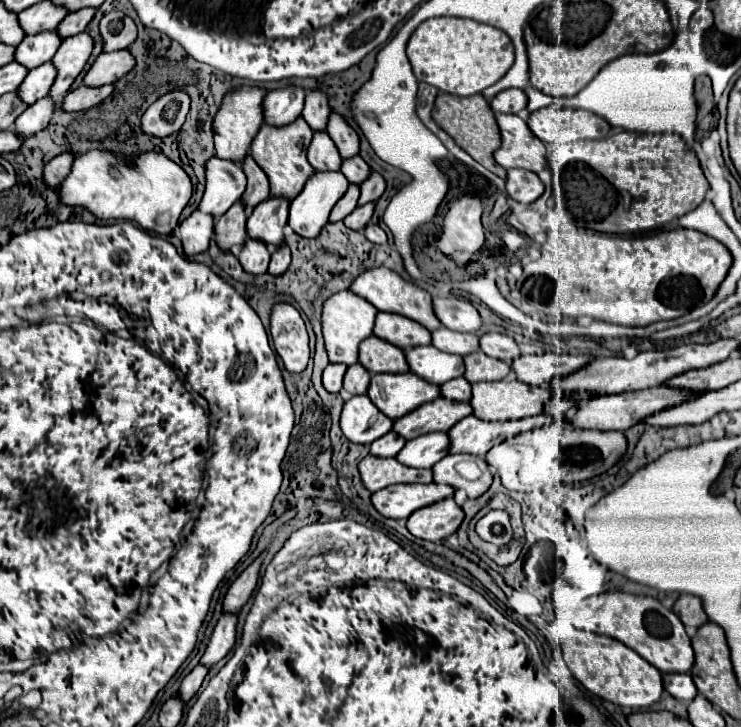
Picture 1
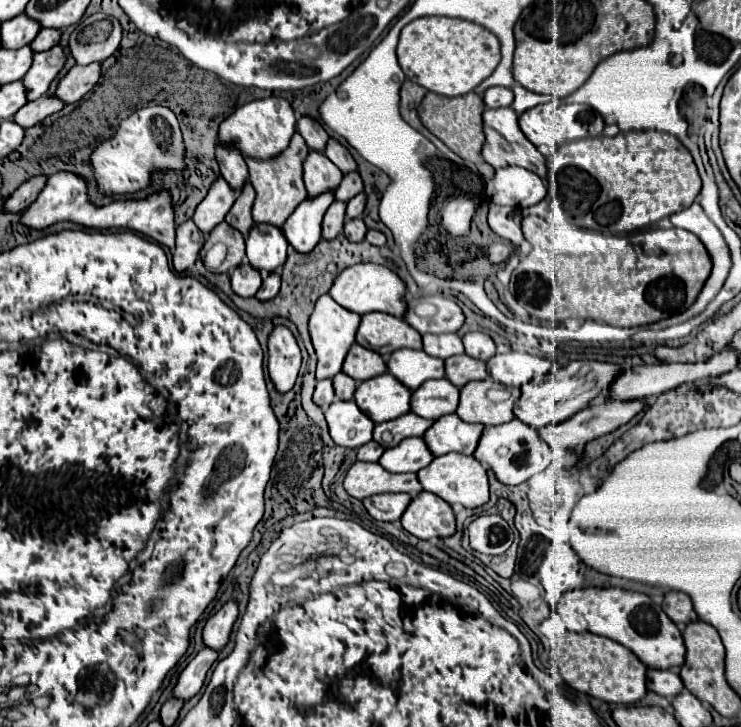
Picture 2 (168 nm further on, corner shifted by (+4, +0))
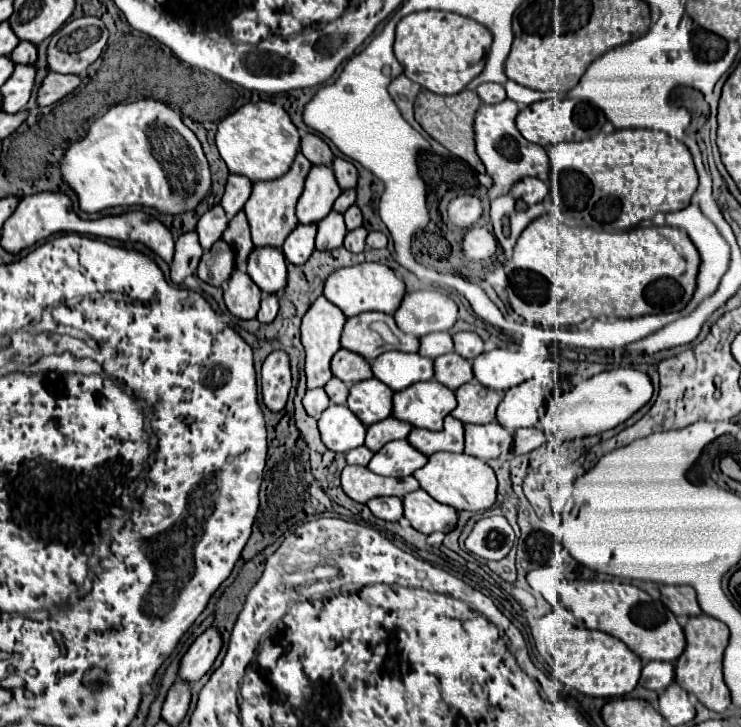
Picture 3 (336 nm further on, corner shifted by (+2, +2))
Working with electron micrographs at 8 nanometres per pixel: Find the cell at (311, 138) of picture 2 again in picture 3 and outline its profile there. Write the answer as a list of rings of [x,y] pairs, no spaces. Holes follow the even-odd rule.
[[[306,134],[302,138],[302,148],[300,152],[316,166],[316,164],[324,164],[324,166],[332,166],[332,160],[334,160],[334,154],[330,152],[328,144],[324,140],[320,140],[318,136],[314,134]]]

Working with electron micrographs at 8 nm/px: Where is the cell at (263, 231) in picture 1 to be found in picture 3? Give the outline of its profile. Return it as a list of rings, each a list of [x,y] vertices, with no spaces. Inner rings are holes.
[[[252,250],[248,258],[248,276],[264,294],[278,294],[286,288],[286,262],[280,250]]]

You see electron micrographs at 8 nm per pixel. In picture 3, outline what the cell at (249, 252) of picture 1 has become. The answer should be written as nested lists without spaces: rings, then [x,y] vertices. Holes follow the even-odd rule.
[[[234,270],[224,292],[224,304],[232,316],[240,320],[250,320],[258,314],[260,294],[260,288],[252,282],[252,278],[248,278],[246,272]]]

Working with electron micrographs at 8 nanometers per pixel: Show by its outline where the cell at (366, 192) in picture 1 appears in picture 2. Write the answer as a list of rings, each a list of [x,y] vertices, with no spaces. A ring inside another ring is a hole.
[[[360,192],[358,196],[354,196],[354,198],[348,202],[346,216],[348,216],[348,218],[358,218],[358,216],[362,216],[364,206],[366,206],[366,192]]]

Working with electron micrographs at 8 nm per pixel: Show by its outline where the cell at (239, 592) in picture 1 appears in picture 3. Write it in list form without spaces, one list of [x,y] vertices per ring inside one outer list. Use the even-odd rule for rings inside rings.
[[[208,628],[202,636],[198,636],[192,646],[186,650],[186,654],[180,660],[178,668],[178,680],[184,680],[188,684],[194,684],[200,680],[214,664],[218,652],[222,646],[222,638],[216,628]]]

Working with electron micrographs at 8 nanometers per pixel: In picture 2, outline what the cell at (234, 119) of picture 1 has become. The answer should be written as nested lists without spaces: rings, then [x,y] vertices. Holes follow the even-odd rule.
[[[216,144],[216,160],[220,164],[220,174],[232,188],[240,190],[248,180],[248,166],[238,148],[228,144]]]

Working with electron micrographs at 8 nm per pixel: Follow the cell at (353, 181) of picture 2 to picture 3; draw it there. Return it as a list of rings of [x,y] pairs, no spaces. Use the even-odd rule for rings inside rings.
[[[346,190],[346,192],[342,192],[342,194],[338,196],[338,200],[334,202],[334,210],[340,212],[340,214],[344,214],[354,202],[356,202],[356,190]]]

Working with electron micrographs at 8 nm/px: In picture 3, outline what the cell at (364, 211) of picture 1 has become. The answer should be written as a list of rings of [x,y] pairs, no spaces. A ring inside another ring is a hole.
[[[356,228],[346,234],[344,238],[344,248],[350,250],[352,254],[360,254],[366,248],[366,228]]]

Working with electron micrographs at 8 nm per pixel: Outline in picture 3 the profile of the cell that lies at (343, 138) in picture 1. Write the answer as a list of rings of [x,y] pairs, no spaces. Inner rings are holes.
[[[336,158],[334,164],[332,164],[332,170],[334,170],[334,176],[336,176],[340,190],[350,190],[350,188],[356,186],[358,172],[356,172],[356,166],[350,160]]]

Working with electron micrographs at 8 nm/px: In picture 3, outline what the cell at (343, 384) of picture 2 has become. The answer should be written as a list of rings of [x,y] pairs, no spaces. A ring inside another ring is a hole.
[[[332,378],[332,380],[324,386],[324,392],[328,394],[328,398],[330,398],[332,404],[346,404],[348,386],[346,386],[344,382],[340,382],[338,378]]]

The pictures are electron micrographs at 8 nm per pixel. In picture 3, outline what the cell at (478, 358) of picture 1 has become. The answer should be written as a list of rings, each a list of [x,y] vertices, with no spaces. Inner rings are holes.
[[[448,352],[434,360],[434,378],[450,390],[456,390],[462,384],[474,380],[470,362],[466,358],[460,358],[456,352]]]

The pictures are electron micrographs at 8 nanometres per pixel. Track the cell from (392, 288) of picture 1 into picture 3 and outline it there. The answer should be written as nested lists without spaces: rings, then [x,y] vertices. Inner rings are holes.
[[[364,262],[364,264],[356,264],[356,266],[348,266],[332,272],[324,284],[324,296],[334,306],[338,306],[348,318],[370,310],[394,314],[404,298],[404,282],[386,264]]]

